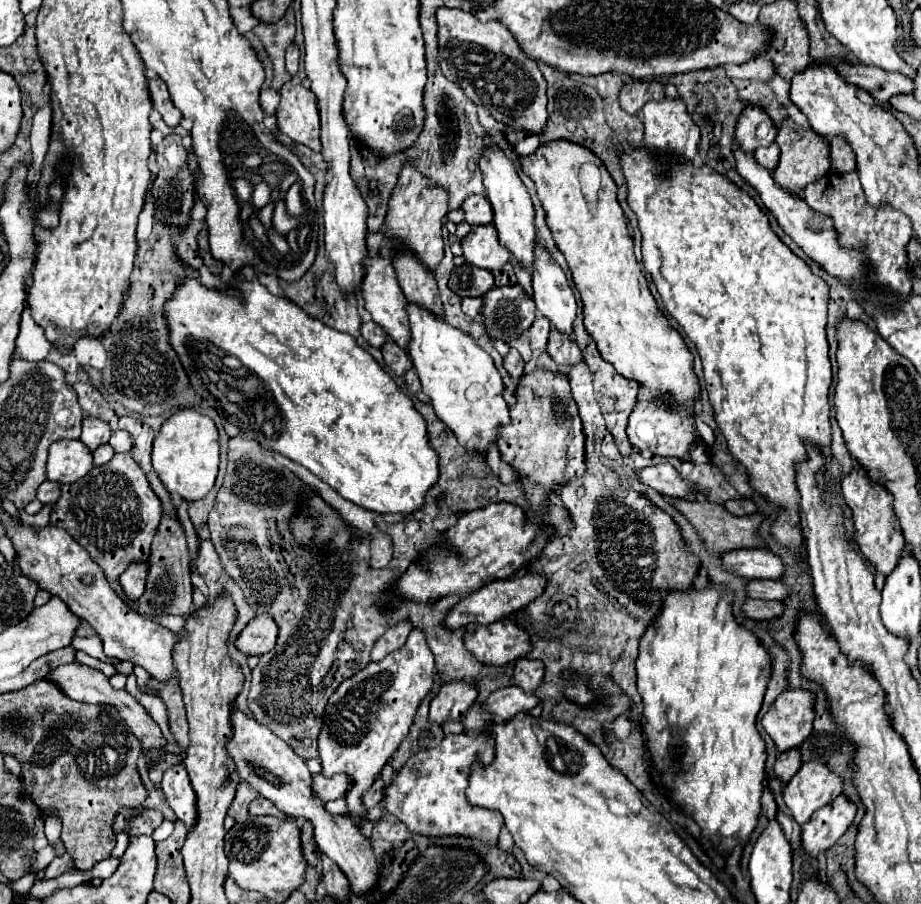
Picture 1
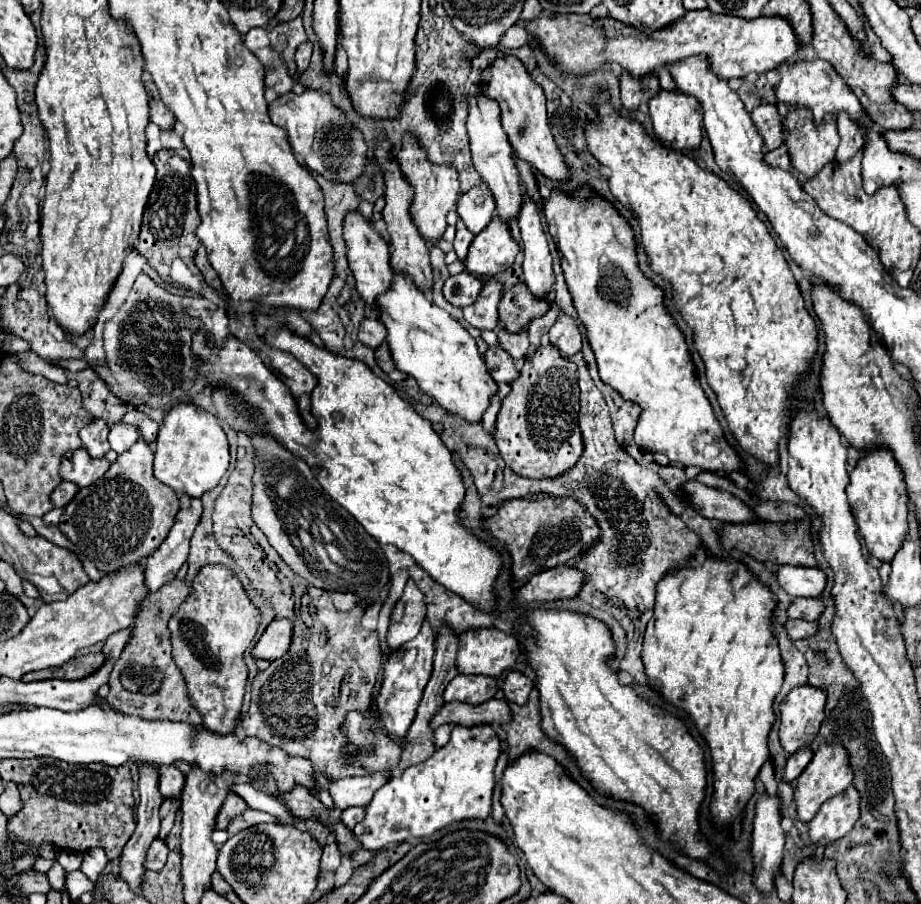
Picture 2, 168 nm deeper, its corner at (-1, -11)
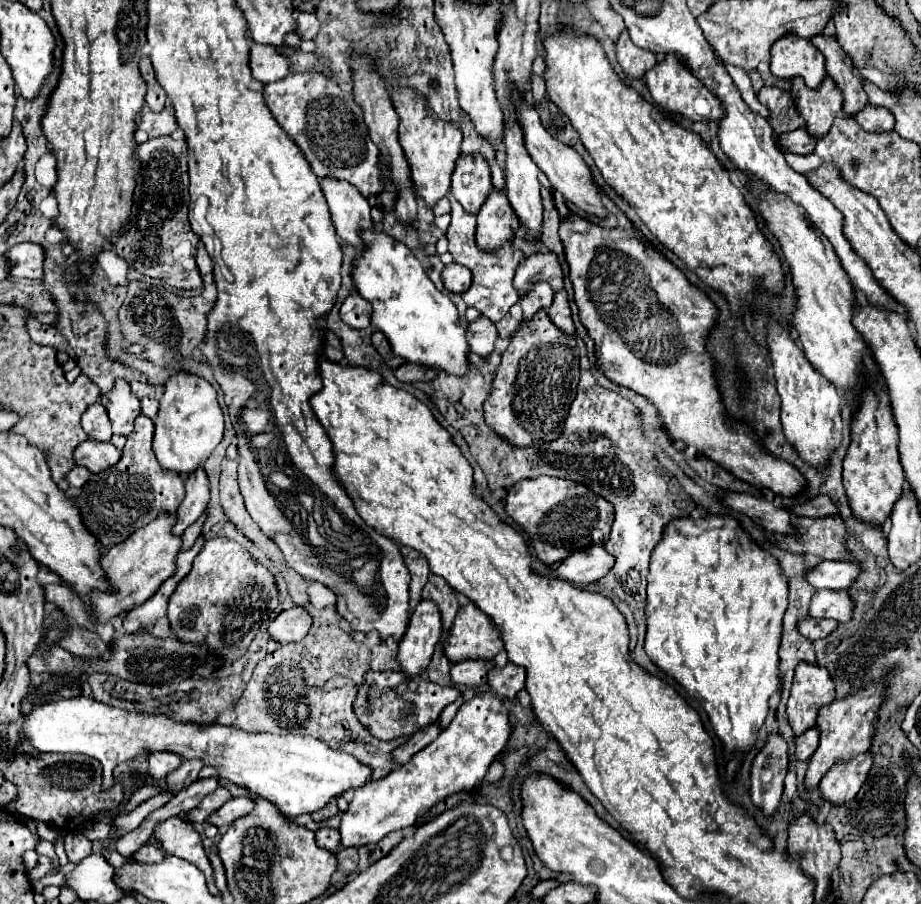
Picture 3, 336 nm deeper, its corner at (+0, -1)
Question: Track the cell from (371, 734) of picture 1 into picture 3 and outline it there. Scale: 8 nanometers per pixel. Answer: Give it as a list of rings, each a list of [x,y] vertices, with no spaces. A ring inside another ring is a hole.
[[[422,601],[410,617],[408,629],[399,642],[396,655],[396,663],[408,679],[414,679],[428,669],[434,647],[440,641],[440,633],[442,623],[438,607],[432,601]]]

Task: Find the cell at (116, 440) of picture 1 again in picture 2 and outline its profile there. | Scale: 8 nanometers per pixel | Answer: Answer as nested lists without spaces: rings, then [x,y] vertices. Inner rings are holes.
[[[121,421],[121,423],[117,423],[117,425],[113,425],[113,427],[109,429],[111,449],[117,451],[119,455],[125,453],[137,439],[139,439],[139,431],[137,431],[133,425],[125,423],[125,421]]]

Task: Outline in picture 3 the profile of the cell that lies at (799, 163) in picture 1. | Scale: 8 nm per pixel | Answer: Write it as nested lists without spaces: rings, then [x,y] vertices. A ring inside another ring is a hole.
[[[826,77],[820,89],[812,91],[800,79],[792,79],[790,89],[792,101],[796,105],[798,115],[806,121],[806,131],[818,141],[828,135],[836,115],[842,109],[842,93],[836,89],[836,83]]]

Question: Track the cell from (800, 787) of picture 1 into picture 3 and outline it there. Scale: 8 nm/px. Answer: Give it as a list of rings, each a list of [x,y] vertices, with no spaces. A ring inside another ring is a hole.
[[[868,685],[860,693],[848,695],[846,699],[832,701],[830,705],[824,705],[818,713],[818,731],[820,731],[820,745],[814,751],[812,759],[808,761],[808,771],[806,771],[806,789],[814,791],[820,783],[820,779],[840,761],[850,761],[852,757],[858,757],[868,751],[874,735],[874,723],[878,717],[878,705],[882,703],[884,697],[884,687],[882,685]]]

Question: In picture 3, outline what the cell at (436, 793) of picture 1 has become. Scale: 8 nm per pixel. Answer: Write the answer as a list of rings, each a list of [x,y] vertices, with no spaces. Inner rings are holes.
[[[492,693],[474,695],[458,709],[452,723],[436,737],[436,741],[416,753],[406,765],[390,771],[378,781],[368,781],[364,787],[354,791],[354,799],[342,815],[338,829],[342,847],[378,843],[388,833],[414,825],[418,817],[426,815],[448,795],[468,793],[478,787],[490,763],[504,749],[510,731],[512,727],[506,703]]]

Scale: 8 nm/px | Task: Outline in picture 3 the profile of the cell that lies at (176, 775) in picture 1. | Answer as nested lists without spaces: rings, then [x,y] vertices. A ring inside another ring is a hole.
[[[152,753],[148,761],[150,761],[148,775],[158,781],[182,765],[182,757],[176,757],[174,753]]]

